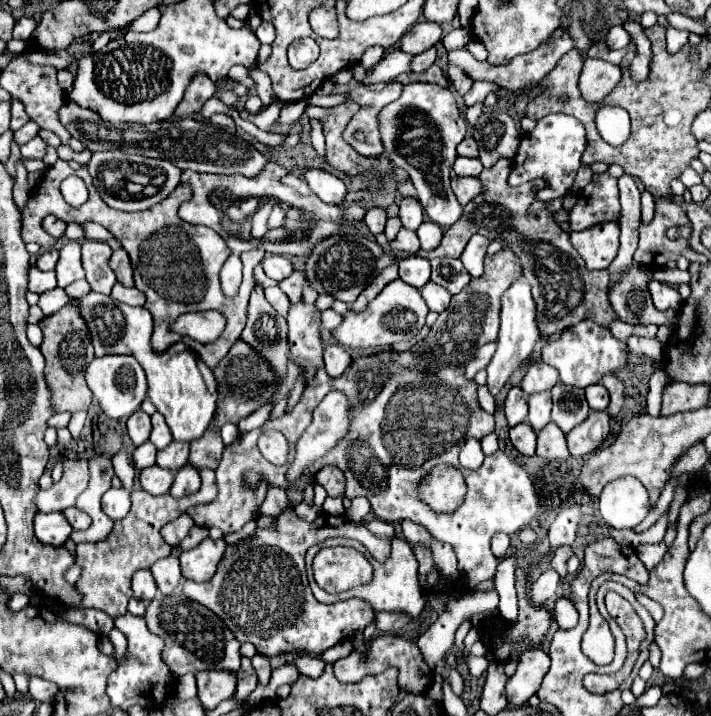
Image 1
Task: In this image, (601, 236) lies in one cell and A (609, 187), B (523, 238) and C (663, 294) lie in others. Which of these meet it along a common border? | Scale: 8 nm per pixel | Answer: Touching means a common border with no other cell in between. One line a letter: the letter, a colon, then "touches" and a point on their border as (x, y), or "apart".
A: touches (595, 225)
B: touches (581, 256)
C: apart

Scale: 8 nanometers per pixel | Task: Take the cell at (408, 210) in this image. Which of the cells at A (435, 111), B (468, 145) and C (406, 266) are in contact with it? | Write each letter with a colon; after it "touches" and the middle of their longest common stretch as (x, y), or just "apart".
A: touches (422, 207)
B: apart
C: apart

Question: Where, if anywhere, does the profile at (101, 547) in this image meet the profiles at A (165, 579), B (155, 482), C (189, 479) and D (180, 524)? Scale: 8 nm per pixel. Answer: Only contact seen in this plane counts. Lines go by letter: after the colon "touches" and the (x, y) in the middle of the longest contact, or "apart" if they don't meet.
A: touches (159, 559)
B: touches (153, 494)
C: touches (190, 494)
D: touches (161, 533)

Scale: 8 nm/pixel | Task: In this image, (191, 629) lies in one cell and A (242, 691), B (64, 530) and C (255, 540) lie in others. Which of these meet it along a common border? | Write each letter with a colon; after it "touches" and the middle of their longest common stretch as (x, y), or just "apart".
A: touches (240, 664)
B: apart
C: touches (214, 613)

